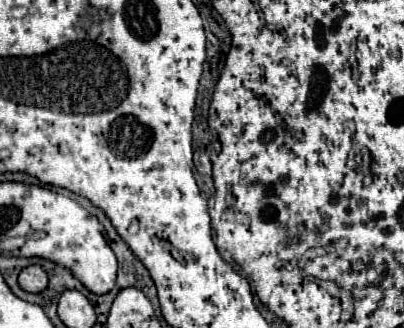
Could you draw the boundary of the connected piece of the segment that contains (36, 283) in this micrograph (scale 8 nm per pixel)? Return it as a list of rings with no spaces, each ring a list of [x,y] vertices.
[[[33,264],[33,266],[27,266],[21,270],[19,274],[19,286],[25,290],[25,292],[43,292],[47,288],[47,272],[43,270],[43,266],[39,264]]]

